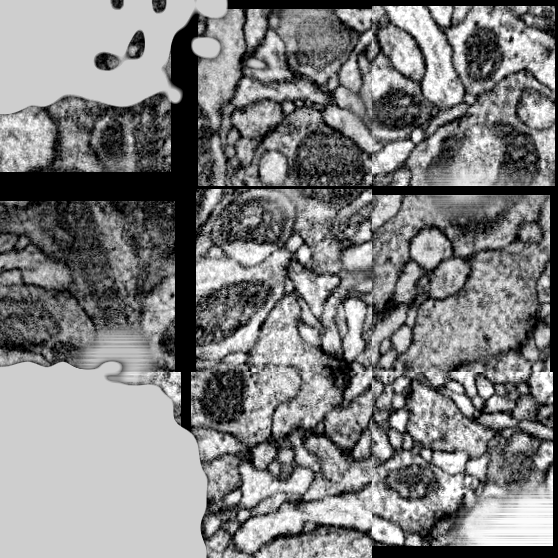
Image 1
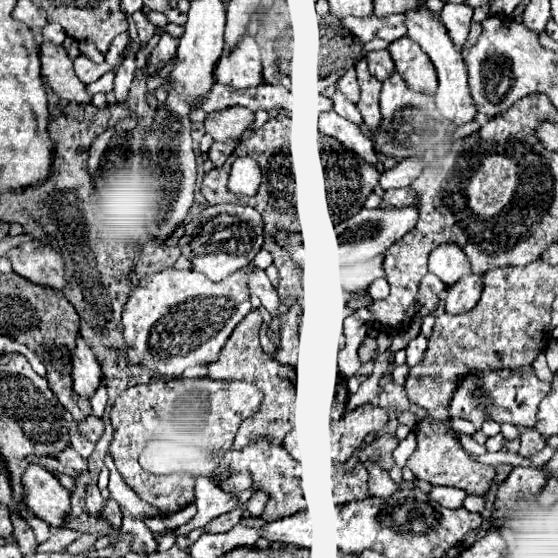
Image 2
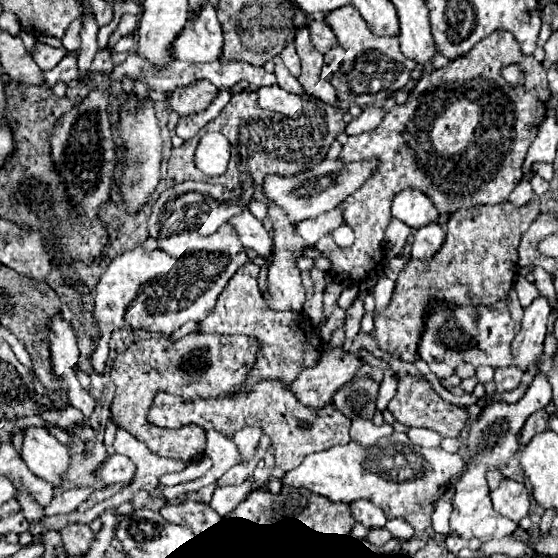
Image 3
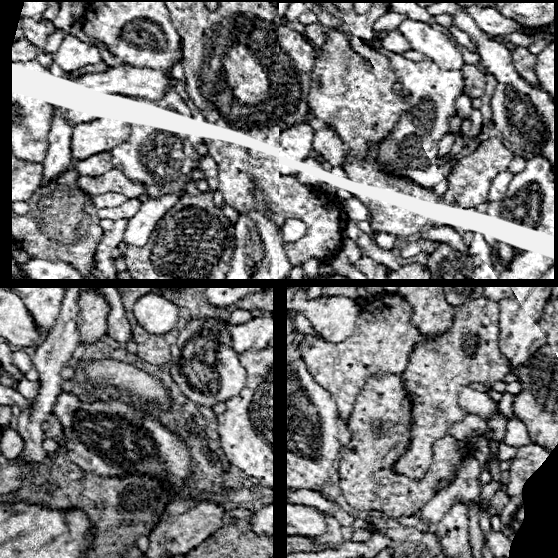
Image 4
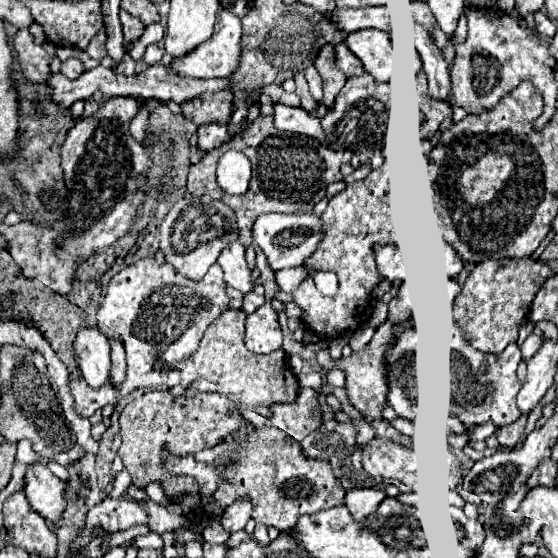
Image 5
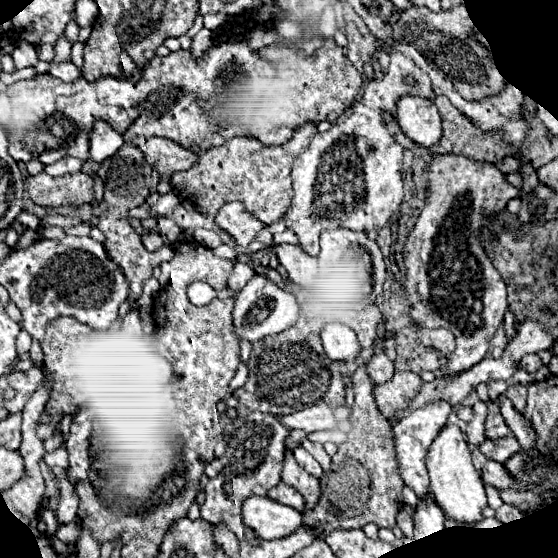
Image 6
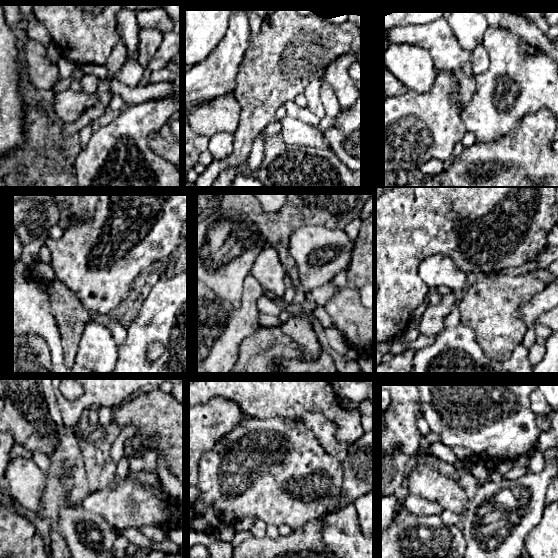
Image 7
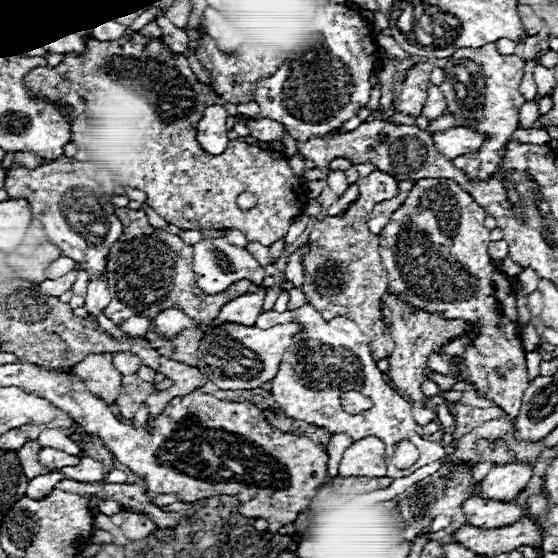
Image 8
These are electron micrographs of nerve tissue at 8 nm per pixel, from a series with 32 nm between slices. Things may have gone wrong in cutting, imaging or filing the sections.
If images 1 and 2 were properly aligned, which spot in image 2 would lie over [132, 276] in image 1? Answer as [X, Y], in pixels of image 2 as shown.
[122, 272]

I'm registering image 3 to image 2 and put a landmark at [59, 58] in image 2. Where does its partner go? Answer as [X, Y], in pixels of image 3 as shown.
[15, 46]

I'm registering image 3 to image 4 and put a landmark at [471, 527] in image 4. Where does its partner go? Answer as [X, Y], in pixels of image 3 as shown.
[118, 484]

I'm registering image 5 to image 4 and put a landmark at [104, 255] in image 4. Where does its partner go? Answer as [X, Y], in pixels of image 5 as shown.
[261, 92]

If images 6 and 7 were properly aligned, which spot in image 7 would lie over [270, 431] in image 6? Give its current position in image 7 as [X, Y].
[348, 143]

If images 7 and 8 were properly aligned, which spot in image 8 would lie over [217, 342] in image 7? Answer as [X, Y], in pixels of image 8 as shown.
[330, 339]

